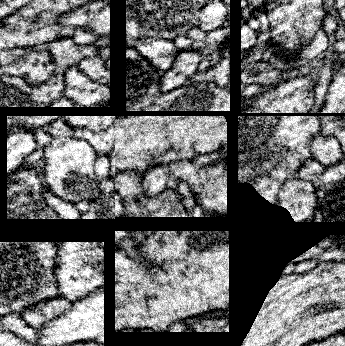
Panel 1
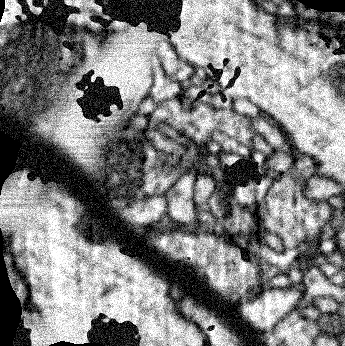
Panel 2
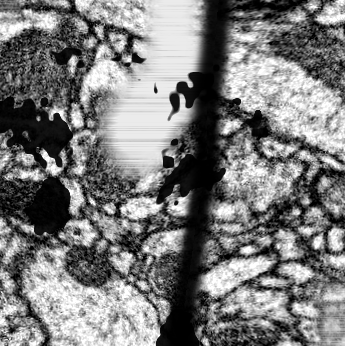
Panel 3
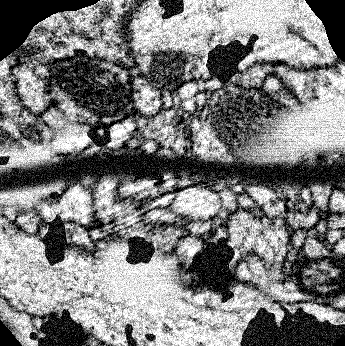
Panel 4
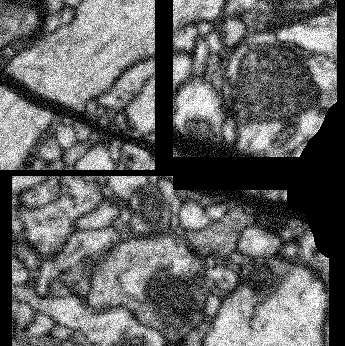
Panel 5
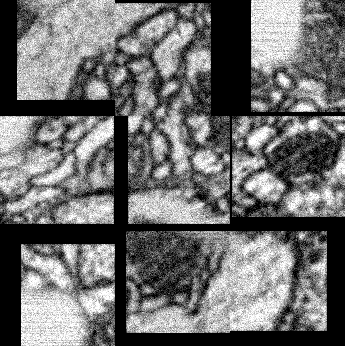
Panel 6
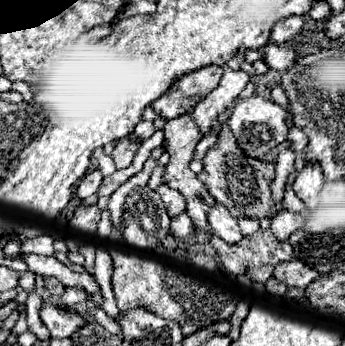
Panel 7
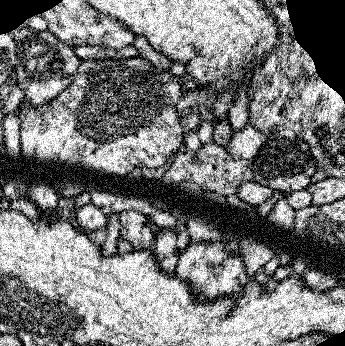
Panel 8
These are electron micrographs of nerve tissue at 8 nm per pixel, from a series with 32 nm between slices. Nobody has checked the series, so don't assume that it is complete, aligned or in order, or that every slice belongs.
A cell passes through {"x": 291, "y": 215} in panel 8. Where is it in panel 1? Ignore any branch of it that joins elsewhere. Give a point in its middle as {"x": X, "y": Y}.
{"x": 323, "y": 150}

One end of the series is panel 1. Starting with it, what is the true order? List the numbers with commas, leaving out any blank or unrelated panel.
1, 2, 3, 4, 5, 6, 7, 8

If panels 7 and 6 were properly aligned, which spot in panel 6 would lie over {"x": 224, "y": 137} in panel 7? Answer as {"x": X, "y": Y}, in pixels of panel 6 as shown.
{"x": 183, "y": 85}

